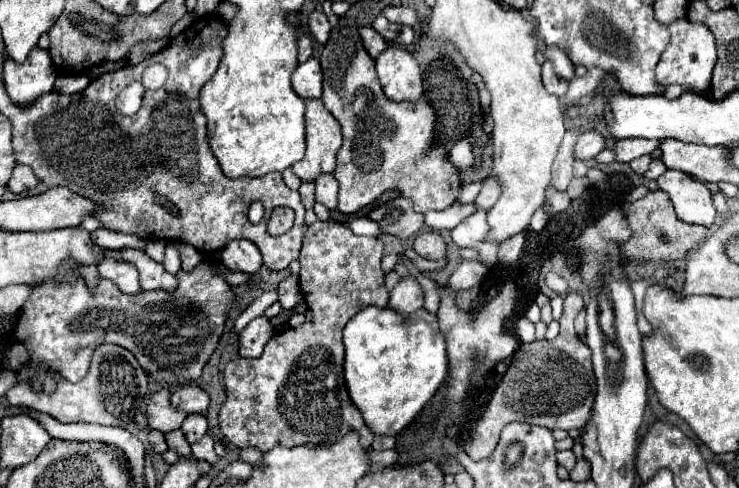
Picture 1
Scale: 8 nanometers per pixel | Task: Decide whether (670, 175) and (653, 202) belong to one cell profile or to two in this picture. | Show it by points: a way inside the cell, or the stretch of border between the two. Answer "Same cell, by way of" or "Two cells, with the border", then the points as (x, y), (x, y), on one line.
Two cells, with the border (657, 188), (664, 190), (664, 193), (671, 197), (675, 212), (683, 222), (698, 224), (708, 229)

